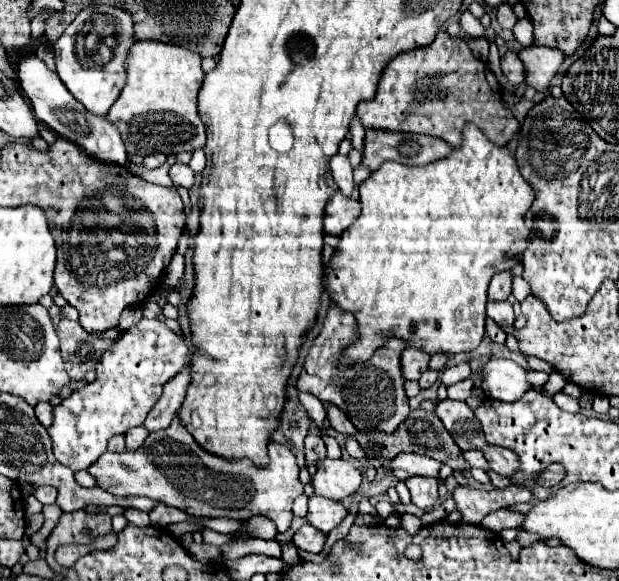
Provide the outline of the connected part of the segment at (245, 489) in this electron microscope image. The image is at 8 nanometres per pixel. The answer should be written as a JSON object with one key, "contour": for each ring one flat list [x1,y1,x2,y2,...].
{"contour":[[179,416,173,418,169,428,151,432,137,450,103,452,87,472,113,496,147,496,201,518,225,516,243,520,253,514,265,514,277,524,279,532,291,526,291,504,303,494,297,460,285,444,269,442,267,466,255,466,249,458,227,460,203,450,185,430]]}

